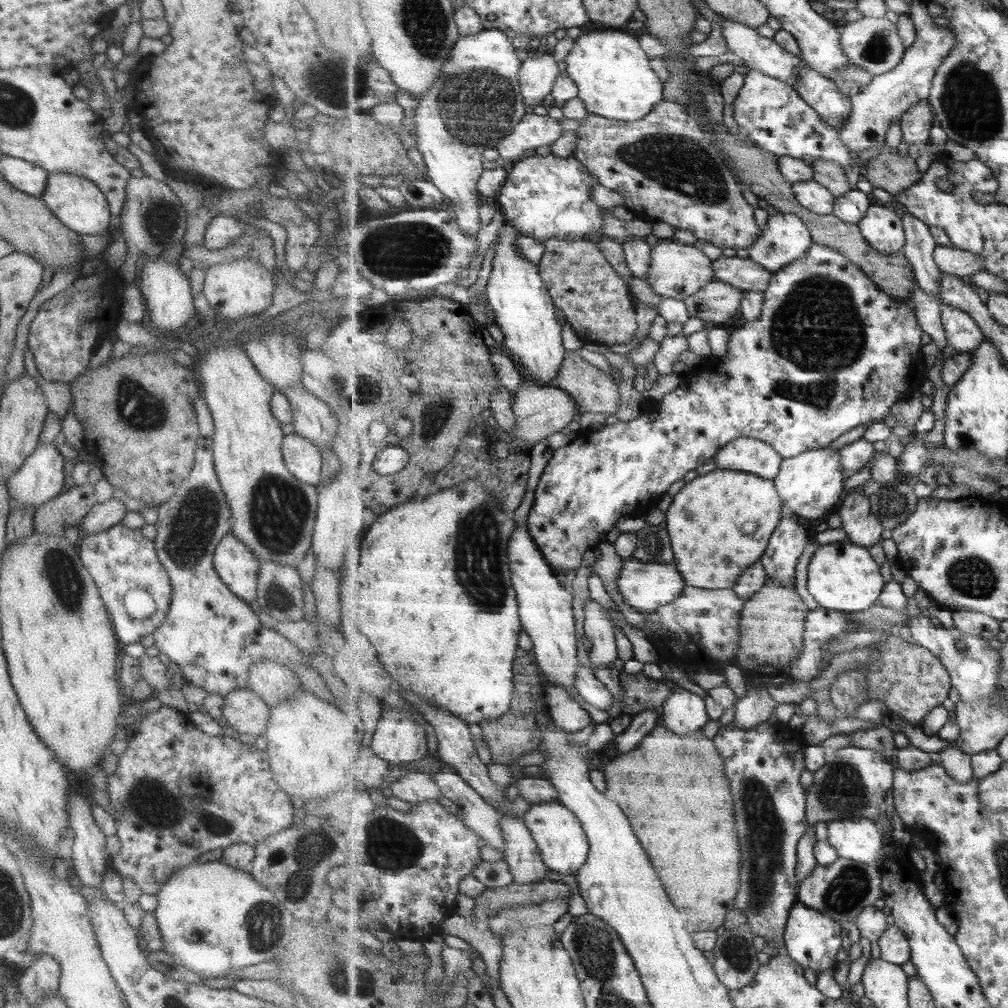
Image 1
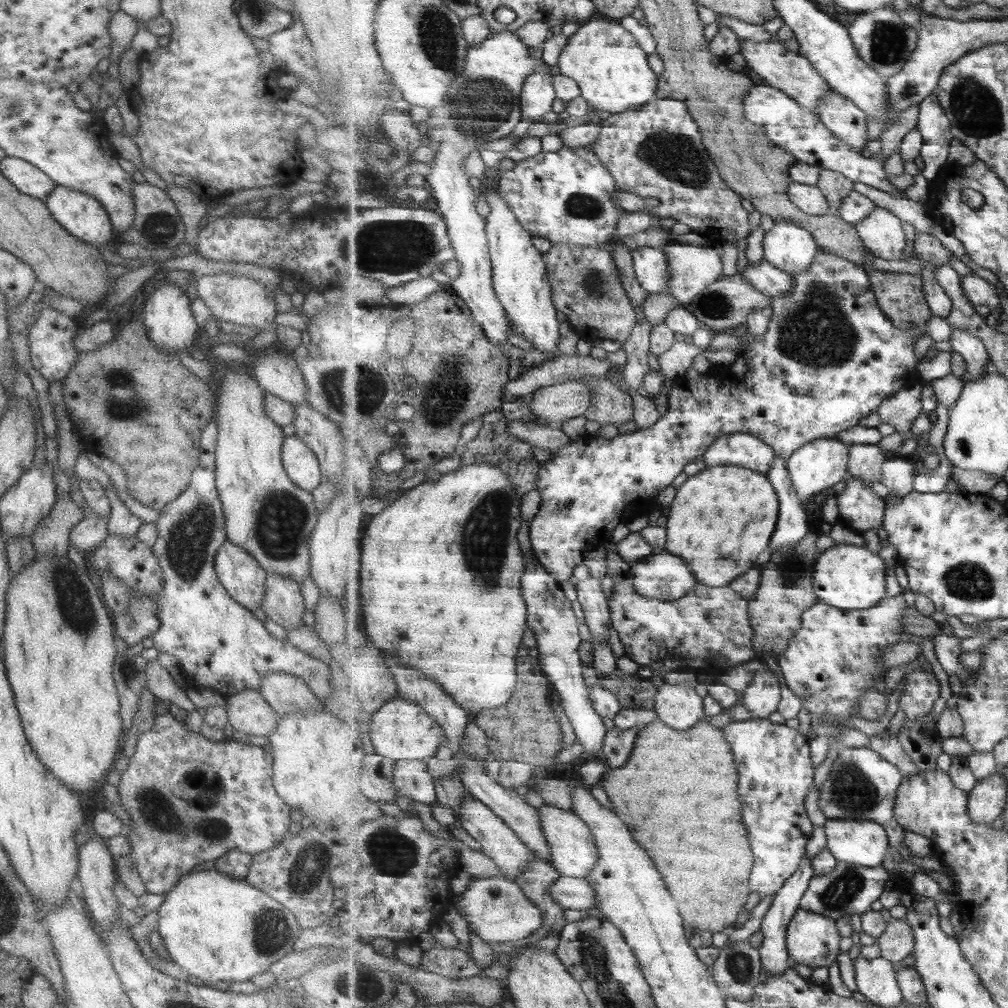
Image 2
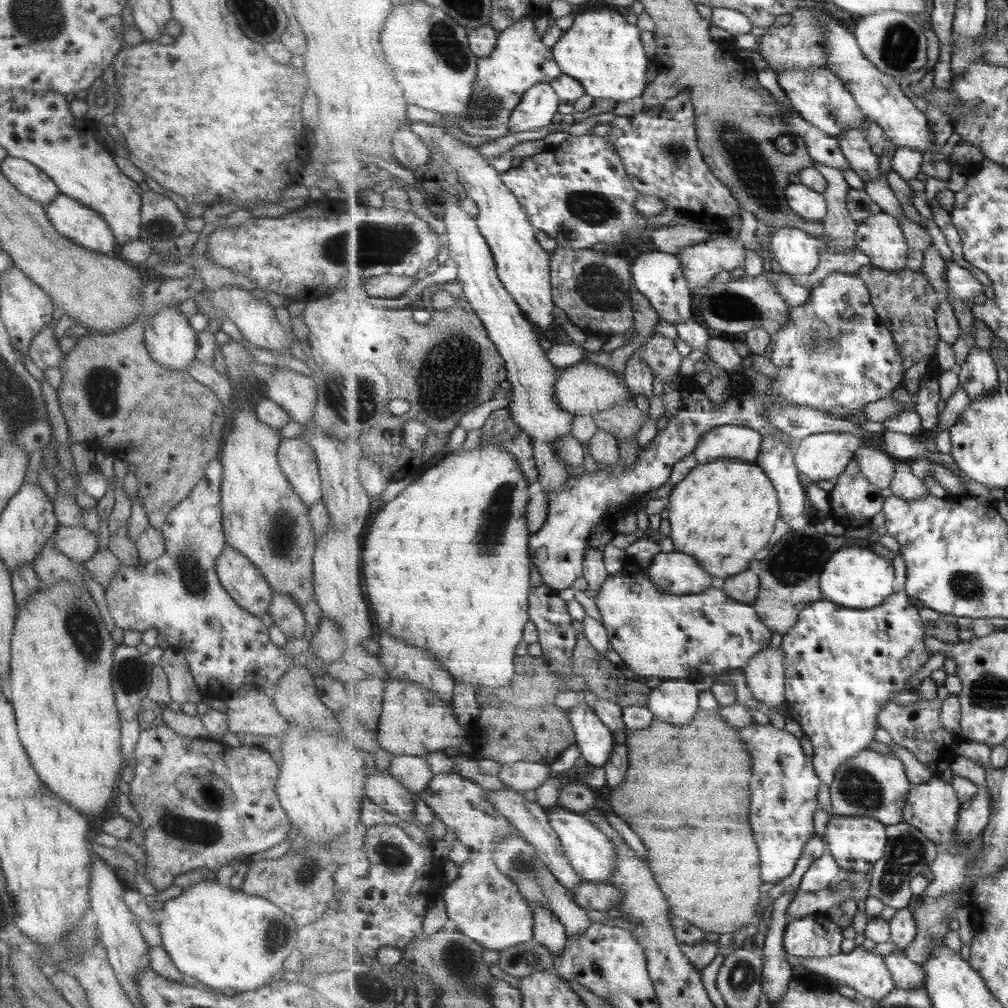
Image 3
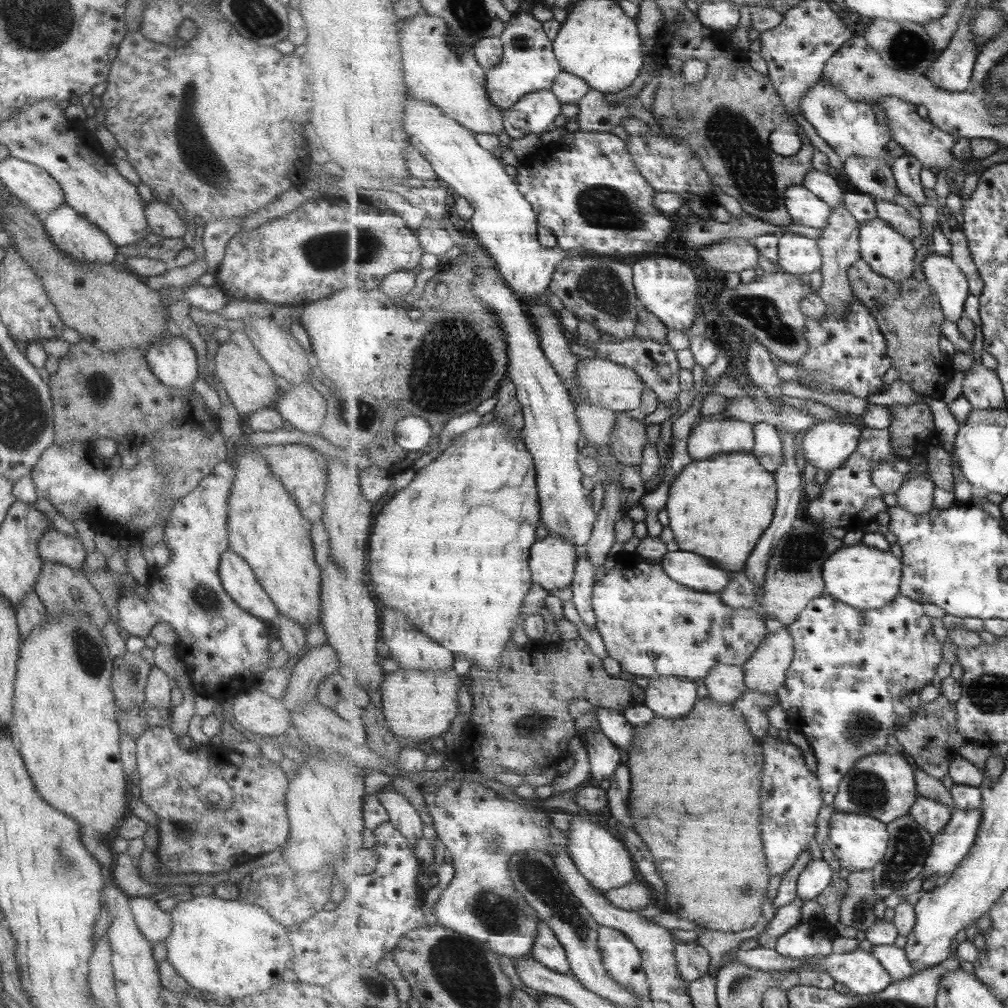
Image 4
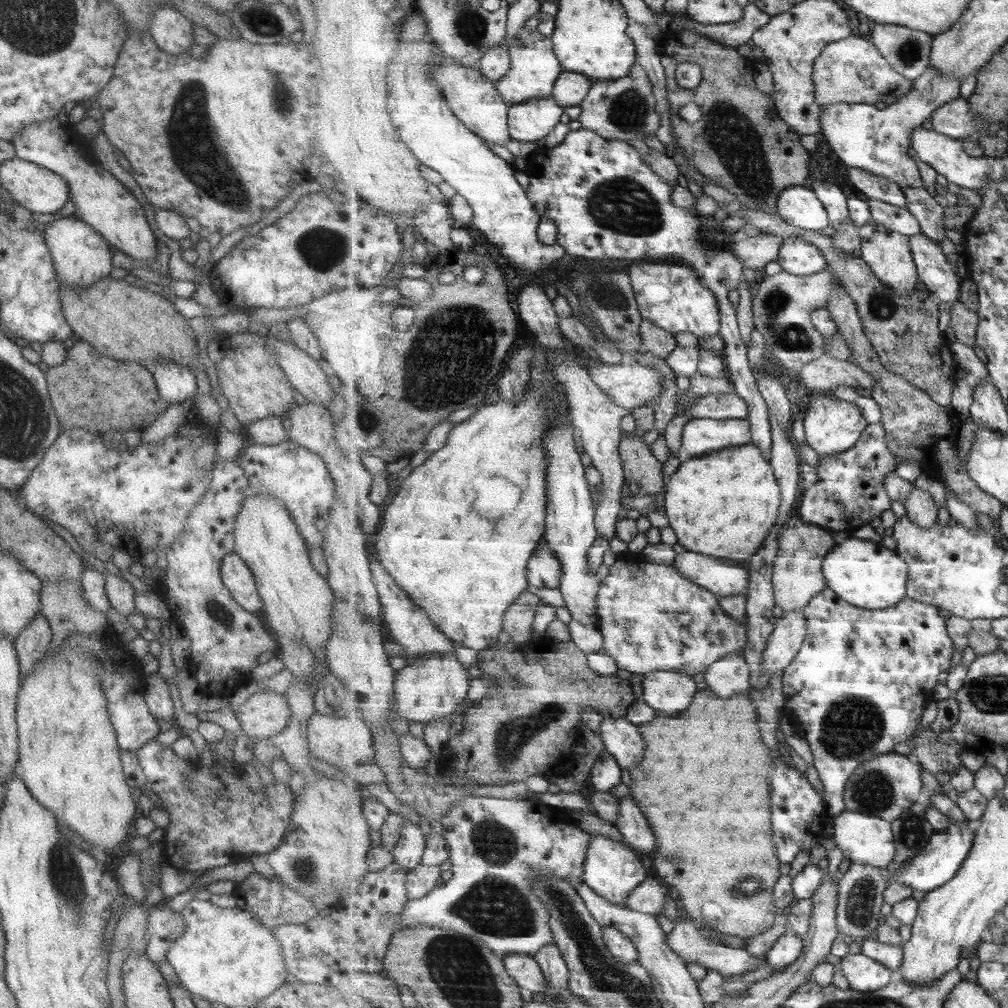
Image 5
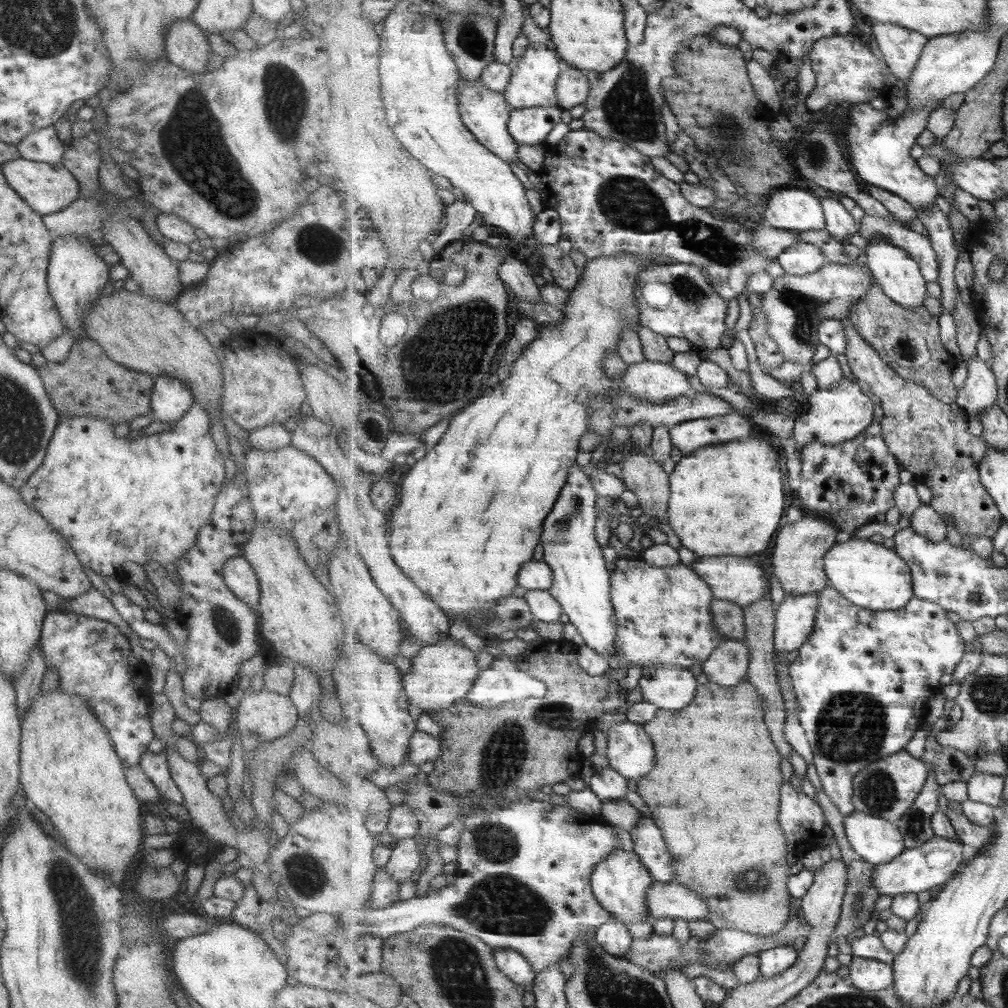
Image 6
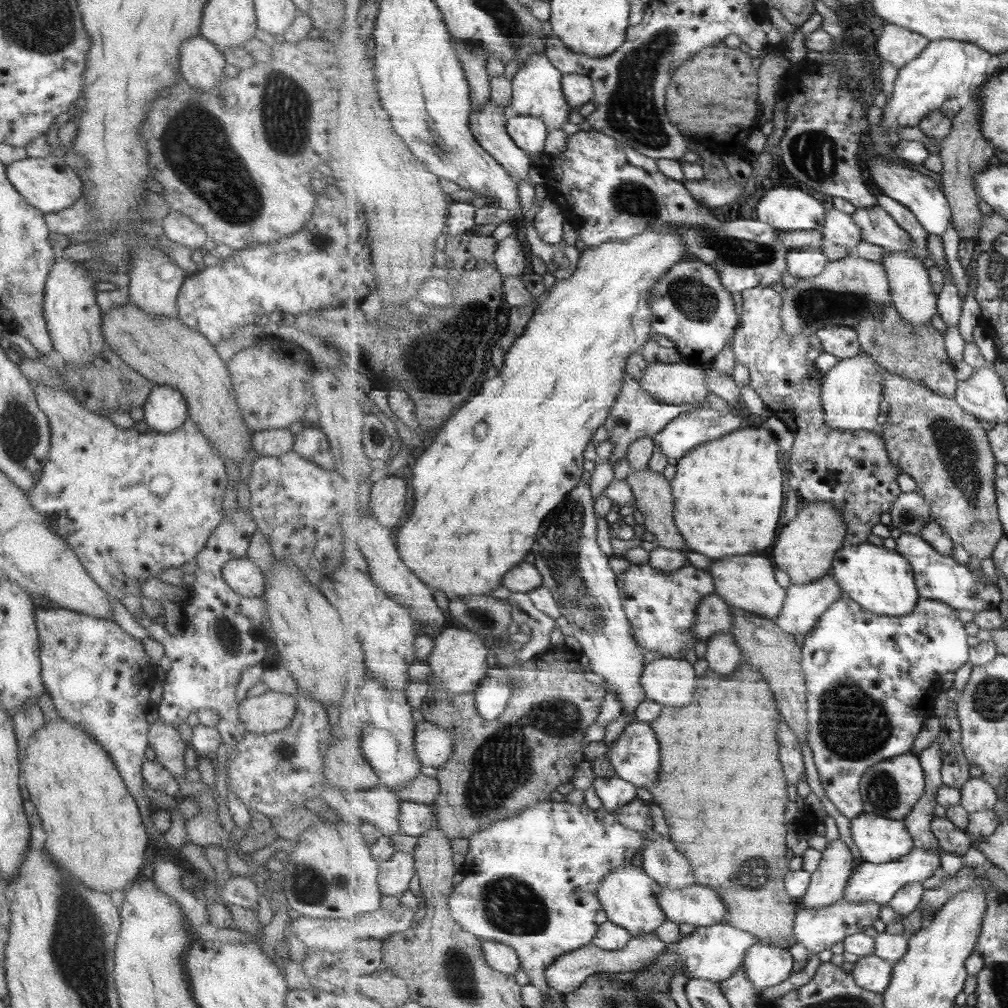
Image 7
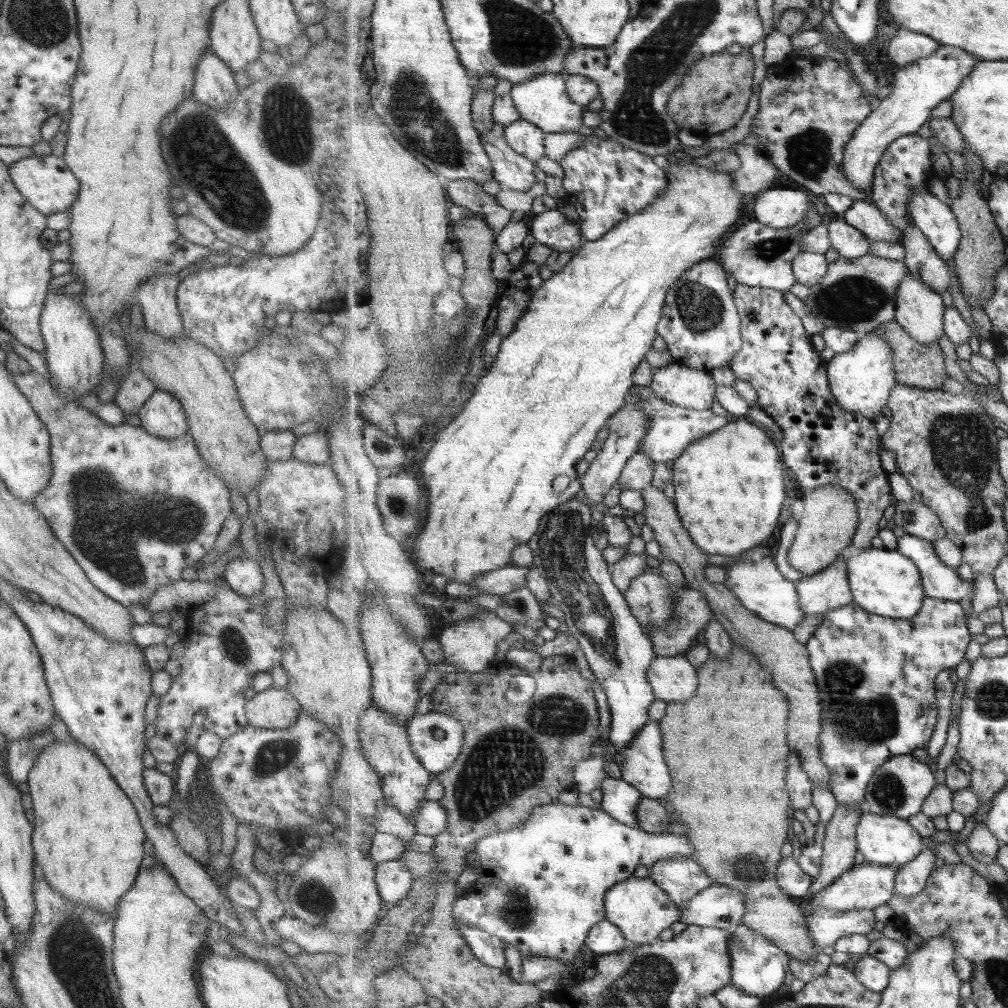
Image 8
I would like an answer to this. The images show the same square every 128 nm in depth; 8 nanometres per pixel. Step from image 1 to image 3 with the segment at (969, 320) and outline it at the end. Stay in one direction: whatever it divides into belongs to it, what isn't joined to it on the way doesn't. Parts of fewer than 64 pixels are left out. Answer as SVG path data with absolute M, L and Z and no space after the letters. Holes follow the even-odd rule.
M977 347L963 362L957 375L959 385L969 393L972 400L979 400L1001 386L994 356L990 351L981 351Z

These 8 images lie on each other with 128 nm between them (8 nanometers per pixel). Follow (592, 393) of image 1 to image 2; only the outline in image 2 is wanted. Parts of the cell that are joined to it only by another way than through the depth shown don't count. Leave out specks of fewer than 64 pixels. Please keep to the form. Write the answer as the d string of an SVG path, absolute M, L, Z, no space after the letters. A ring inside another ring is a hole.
M586 377L594 392L593 406L584 414L600 424L623 424L635 418L635 402L607 377Z

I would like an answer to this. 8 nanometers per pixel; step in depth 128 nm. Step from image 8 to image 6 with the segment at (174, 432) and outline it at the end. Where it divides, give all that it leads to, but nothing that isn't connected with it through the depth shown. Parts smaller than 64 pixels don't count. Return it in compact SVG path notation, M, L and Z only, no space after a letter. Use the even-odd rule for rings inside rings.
M167 375L154 377L154 385L149 396L150 419L174 423L194 403L190 390L184 382Z

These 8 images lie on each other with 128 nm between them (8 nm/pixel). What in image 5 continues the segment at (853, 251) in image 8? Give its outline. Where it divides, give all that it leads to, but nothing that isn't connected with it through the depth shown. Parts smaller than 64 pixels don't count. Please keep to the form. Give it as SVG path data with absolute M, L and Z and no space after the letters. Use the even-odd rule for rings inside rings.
M824 180L811 184L830 215L830 226L835 229L850 222L850 210L847 207L848 196L839 186Z

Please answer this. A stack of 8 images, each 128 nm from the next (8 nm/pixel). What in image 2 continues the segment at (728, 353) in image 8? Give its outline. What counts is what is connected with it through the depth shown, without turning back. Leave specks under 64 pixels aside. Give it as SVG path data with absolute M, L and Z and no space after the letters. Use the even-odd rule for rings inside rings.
M651 246L635 248L633 256L637 278L645 290L653 296L669 293L672 274L664 249Z

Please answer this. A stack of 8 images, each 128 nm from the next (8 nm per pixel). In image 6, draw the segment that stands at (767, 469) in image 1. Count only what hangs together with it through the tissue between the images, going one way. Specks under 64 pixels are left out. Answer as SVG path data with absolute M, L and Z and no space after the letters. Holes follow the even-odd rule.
M733 411L729 414L714 416L713 418L698 418L697 420L676 424L670 428L670 435L672 445L676 446L683 456L689 456L707 445L738 441L739 439L751 436L754 433L752 431L753 427L754 423L748 416L738 411Z

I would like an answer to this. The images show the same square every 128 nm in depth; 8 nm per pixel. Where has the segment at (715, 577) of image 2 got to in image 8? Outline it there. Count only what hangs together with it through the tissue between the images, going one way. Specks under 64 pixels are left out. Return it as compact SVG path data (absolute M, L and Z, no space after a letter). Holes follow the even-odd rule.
M738 420L691 443L672 463L679 516L703 552L724 557L743 556L745 550L763 544L777 530L787 500L785 464L779 456L779 449L779 443L771 442L771 434L766 428L752 420Z

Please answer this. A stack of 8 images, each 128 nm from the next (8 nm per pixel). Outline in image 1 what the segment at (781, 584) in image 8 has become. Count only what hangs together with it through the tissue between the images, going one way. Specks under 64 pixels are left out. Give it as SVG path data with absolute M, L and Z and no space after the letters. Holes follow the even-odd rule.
M633 557L624 558L621 575L617 582L619 582L619 591L625 602L643 614L654 613L659 607L671 604L686 589L685 580L677 565L639 561Z

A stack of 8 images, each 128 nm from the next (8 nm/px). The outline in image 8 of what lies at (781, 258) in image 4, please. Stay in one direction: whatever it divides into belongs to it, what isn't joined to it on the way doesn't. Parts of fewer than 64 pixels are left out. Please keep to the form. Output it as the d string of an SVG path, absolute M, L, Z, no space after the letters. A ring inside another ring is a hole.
M802 251L794 258L794 273L799 283L811 288L827 276L829 265L826 255Z

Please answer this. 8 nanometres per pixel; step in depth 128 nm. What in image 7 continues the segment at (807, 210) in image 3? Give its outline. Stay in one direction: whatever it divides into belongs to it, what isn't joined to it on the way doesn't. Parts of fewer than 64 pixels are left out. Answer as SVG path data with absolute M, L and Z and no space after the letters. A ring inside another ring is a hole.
M773 188L756 205L757 218L783 232L821 229L826 221L825 205L799 188Z

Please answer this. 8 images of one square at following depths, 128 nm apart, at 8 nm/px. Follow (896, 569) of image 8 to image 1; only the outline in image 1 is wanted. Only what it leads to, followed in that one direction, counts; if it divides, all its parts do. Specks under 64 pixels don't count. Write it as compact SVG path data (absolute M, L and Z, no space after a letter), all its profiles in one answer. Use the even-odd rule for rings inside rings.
M849 540L816 546L816 552L808 565L808 592L821 606L839 612L863 612L873 608L885 588L881 565L867 548Z

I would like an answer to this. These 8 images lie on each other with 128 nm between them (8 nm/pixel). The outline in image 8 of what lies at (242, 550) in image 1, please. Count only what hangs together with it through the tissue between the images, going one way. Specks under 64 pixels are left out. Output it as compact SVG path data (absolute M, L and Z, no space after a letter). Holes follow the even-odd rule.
M247 556L226 562L221 578L239 596L254 597L264 586L259 564Z

